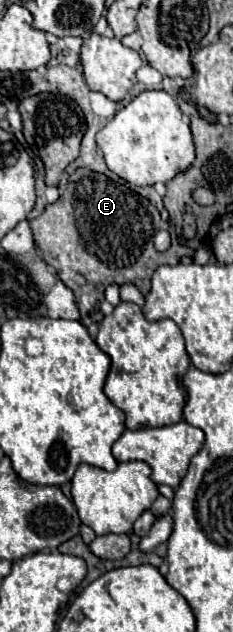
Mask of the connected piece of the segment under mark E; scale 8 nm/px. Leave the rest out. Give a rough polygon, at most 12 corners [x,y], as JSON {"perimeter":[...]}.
{"perimeter":[[84,167],[30,227],[82,317],[104,289],[146,295],[158,209]]}

